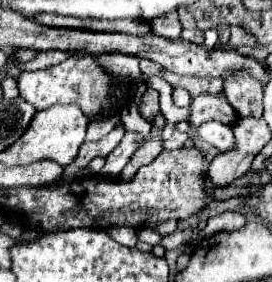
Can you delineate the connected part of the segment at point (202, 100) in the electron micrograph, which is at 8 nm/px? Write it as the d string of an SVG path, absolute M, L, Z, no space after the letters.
M222 94L196 96L190 106L192 106L192 112L188 118L190 126L200 126L208 120L216 120L216 122L232 126L238 120L236 112L232 110L232 106L226 102L226 98Z

